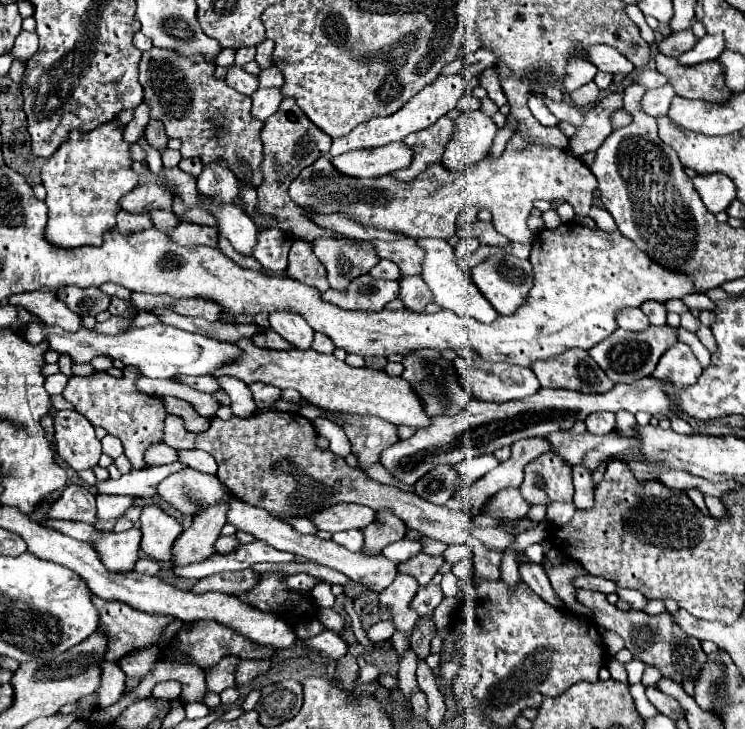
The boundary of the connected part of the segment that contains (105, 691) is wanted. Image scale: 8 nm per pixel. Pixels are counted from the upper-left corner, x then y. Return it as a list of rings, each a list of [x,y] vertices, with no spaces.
[[[105,661],[105,665],[101,665],[101,687],[97,689],[97,695],[99,695],[99,705],[101,709],[113,705],[119,701],[119,697],[123,695],[123,689],[125,689],[125,673],[121,673],[121,667],[119,663],[109,663]]]

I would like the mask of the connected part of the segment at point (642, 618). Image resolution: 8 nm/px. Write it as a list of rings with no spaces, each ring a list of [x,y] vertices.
[[[577,589],[577,601],[581,601],[587,609],[593,611],[597,625],[621,635],[625,647],[633,653],[635,659],[657,667],[663,673],[663,677],[669,677],[677,683],[681,683],[683,679],[697,679],[707,655],[701,649],[701,641],[687,637],[685,631],[673,621],[671,613],[665,611],[659,615],[647,615],[645,611],[619,611],[605,599],[603,593],[589,589]]]

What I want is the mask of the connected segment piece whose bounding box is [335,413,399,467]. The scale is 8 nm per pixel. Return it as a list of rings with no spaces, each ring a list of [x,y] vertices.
[[[335,413],[335,423],[339,423],[347,433],[351,441],[351,449],[359,457],[359,467],[377,463],[379,453],[399,439],[395,425],[377,417]]]

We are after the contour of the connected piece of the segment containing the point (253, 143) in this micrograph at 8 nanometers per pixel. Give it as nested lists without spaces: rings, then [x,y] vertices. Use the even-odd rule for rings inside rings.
[[[149,49],[143,53],[141,63],[139,63],[139,83],[145,89],[145,101],[151,105],[151,117],[163,121],[167,137],[179,137],[183,141],[181,145],[181,155],[183,157],[201,157],[203,163],[211,163],[217,159],[225,159],[235,175],[237,173],[237,163],[245,159],[251,169],[253,169],[253,185],[261,183],[261,173],[259,173],[259,163],[261,163],[261,127],[263,123],[251,117],[251,99],[247,95],[237,93],[235,89],[227,87],[225,81],[213,77],[215,63],[203,61],[199,55],[197,57],[179,57],[173,51],[167,49]]]

